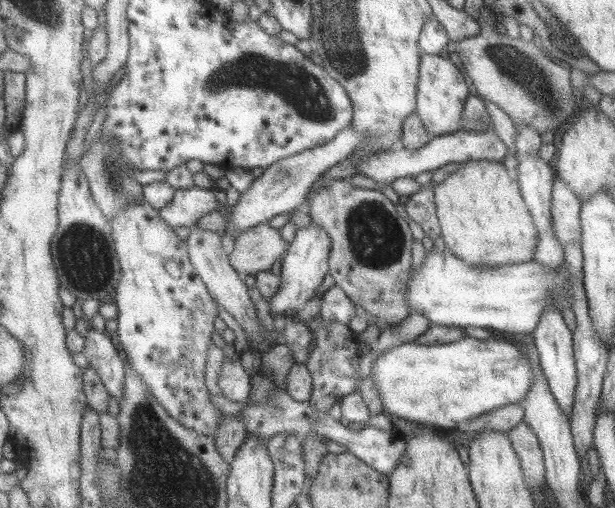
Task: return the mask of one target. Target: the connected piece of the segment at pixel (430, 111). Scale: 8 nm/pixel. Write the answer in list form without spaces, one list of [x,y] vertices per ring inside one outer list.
[[[423,53],[419,68],[417,88],[417,115],[421,118],[425,129],[432,136],[444,136],[461,129],[464,103],[470,96],[464,69],[456,59],[447,55]]]

